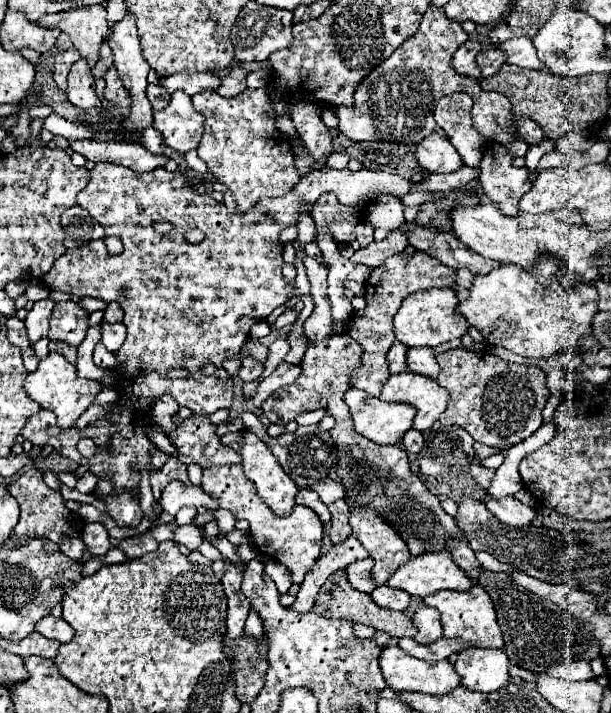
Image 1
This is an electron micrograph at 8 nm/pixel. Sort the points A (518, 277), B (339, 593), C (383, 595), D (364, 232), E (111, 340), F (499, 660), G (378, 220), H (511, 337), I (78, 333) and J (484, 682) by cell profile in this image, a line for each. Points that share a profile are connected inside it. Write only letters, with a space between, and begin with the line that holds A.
A H
B
C
D
E
F J
G
I

